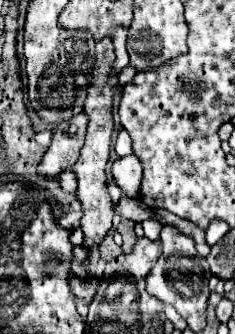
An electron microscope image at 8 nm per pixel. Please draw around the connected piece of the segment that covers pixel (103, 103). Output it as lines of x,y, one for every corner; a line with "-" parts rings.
99,62
99,66
93,70
93,78
89,84
89,94
85,98
85,114
89,118
87,124
87,134
85,134
85,144
81,148
81,158
73,166
73,172
77,176
77,200
81,202
83,208
83,218
81,218
81,230
85,234
85,248
91,248
93,244
99,244
105,234
111,228
113,220
113,202
107,194
105,188
105,164
109,160
109,144
111,144
111,130
113,130
113,116
111,116
111,98
117,88
117,78
109,76
111,66
105,62

